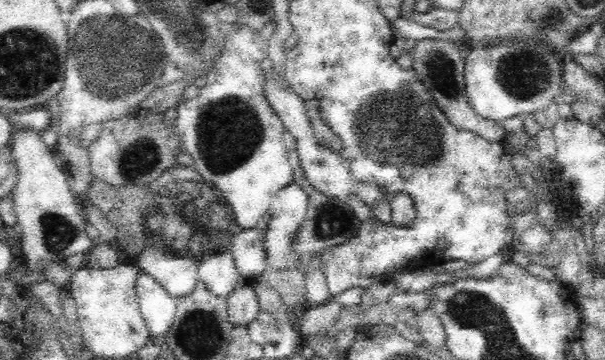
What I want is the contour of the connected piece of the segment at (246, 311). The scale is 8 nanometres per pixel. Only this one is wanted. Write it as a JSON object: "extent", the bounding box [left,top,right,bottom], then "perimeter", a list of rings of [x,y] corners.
{"extent":[226,279,262,326],"perimeter":[[[241,279],[226,298],[228,320],[237,326],[247,326],[262,312],[253,286]]]}

